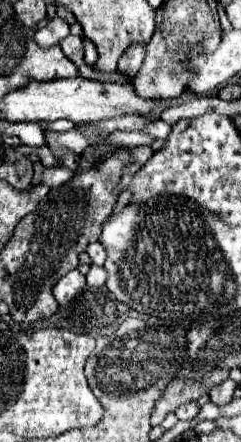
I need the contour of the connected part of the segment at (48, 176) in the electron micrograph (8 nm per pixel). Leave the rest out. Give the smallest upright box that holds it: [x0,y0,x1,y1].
[41,167,75,187]

